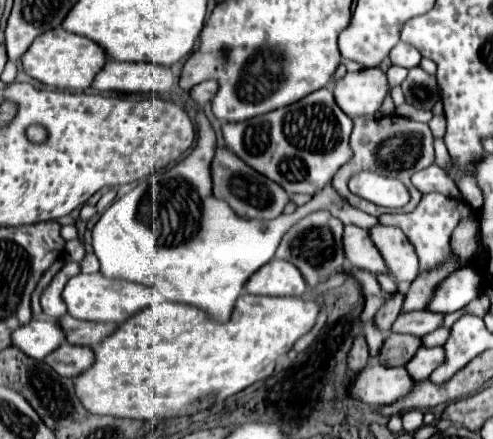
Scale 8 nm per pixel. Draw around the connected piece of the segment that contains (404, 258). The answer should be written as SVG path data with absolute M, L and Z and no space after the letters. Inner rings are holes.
M374 226L370 230L390 274L398 282L412 282L418 276L418 256L406 234L392 226Z

